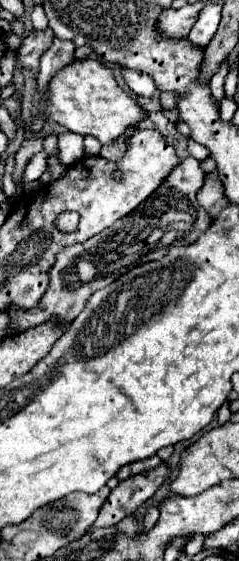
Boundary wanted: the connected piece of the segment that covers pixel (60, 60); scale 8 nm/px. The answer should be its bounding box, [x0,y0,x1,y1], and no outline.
[38,38,76,92]

